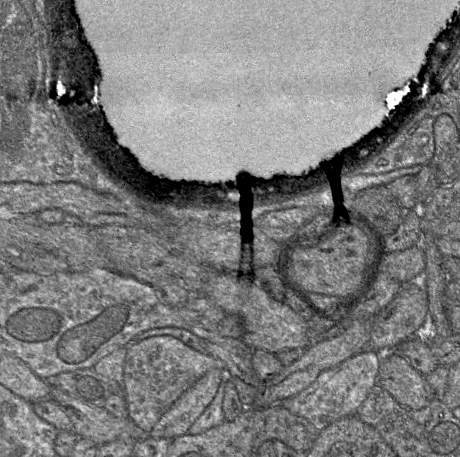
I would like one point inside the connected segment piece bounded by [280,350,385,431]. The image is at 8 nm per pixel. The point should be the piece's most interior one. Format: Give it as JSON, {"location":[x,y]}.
{"location":[339,392]}

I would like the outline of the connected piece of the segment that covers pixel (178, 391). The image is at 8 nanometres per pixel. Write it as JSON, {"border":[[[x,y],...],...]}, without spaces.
{"border":[[[171,336],[150,337],[126,350],[123,381],[128,418],[149,433],[169,407],[207,371],[222,368],[219,360]]]}

